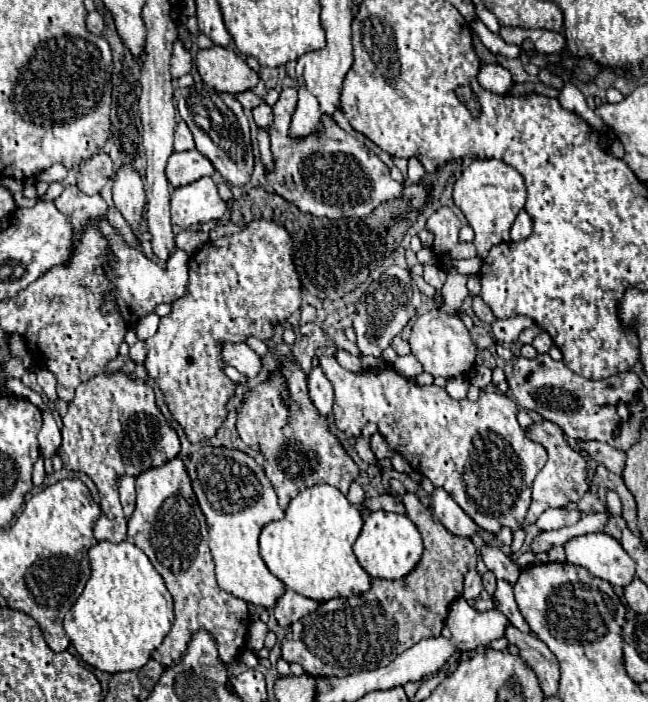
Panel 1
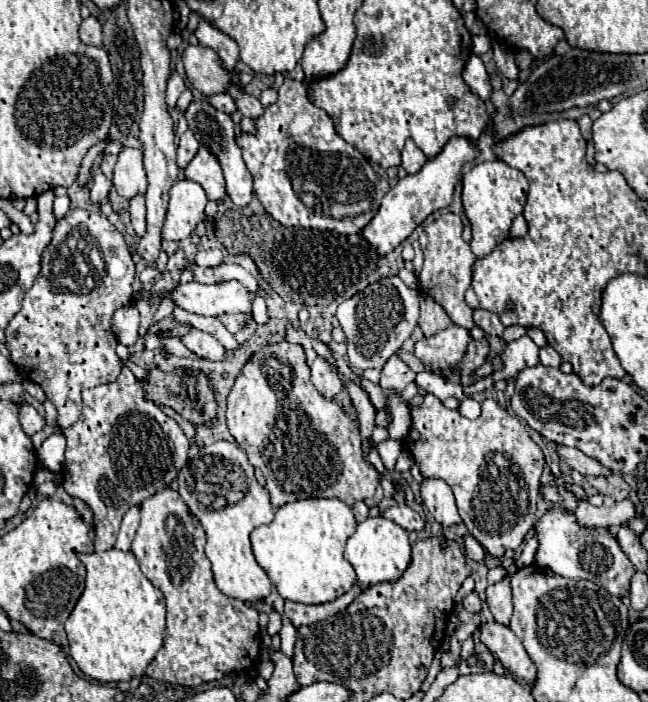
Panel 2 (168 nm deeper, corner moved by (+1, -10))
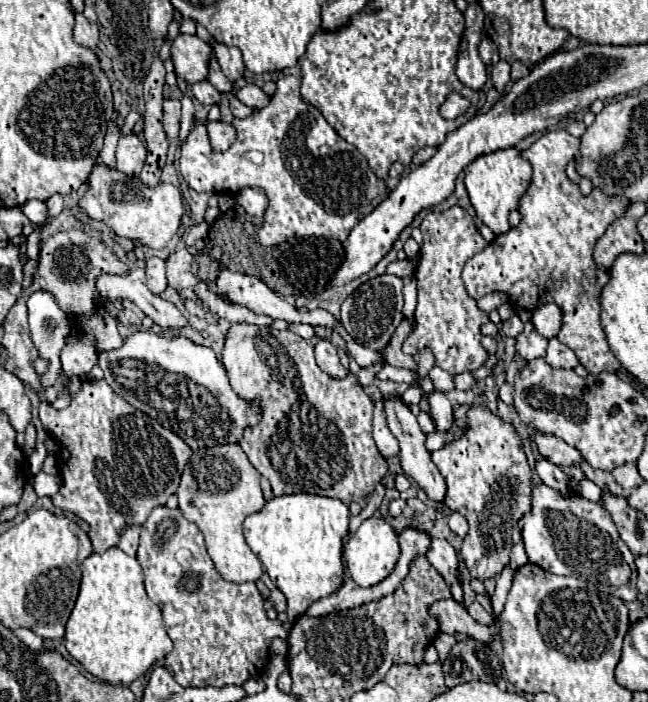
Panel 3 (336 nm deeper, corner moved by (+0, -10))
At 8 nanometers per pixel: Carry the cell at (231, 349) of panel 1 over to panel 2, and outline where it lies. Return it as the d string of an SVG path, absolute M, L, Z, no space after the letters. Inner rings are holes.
M192 328L190 334L186 334L186 338L182 338L182 342L186 344L186 348L190 348L196 356L206 358L210 362L226 362L228 360L228 352L226 348L212 336L206 334L202 330Z

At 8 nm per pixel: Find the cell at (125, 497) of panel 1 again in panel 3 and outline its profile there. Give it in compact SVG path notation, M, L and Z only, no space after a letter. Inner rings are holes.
M129 526L129 528L121 534L119 548L121 548L125 554L135 556L135 552L137 552L137 544L139 544L139 526Z

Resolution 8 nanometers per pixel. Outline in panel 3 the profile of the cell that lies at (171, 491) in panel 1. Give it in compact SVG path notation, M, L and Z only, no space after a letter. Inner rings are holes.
M155 508L141 526L141 542L137 560L145 572L145 588L149 598L161 608L167 624L167 634L173 640L173 650L165 656L165 666L173 672L181 686L243 686L249 678L259 678L269 662L269 646L273 638L287 638L291 624L269 620L263 608L263 598L255 582L227 582L223 580L213 560L209 558L201 530L187 522L179 508Z

